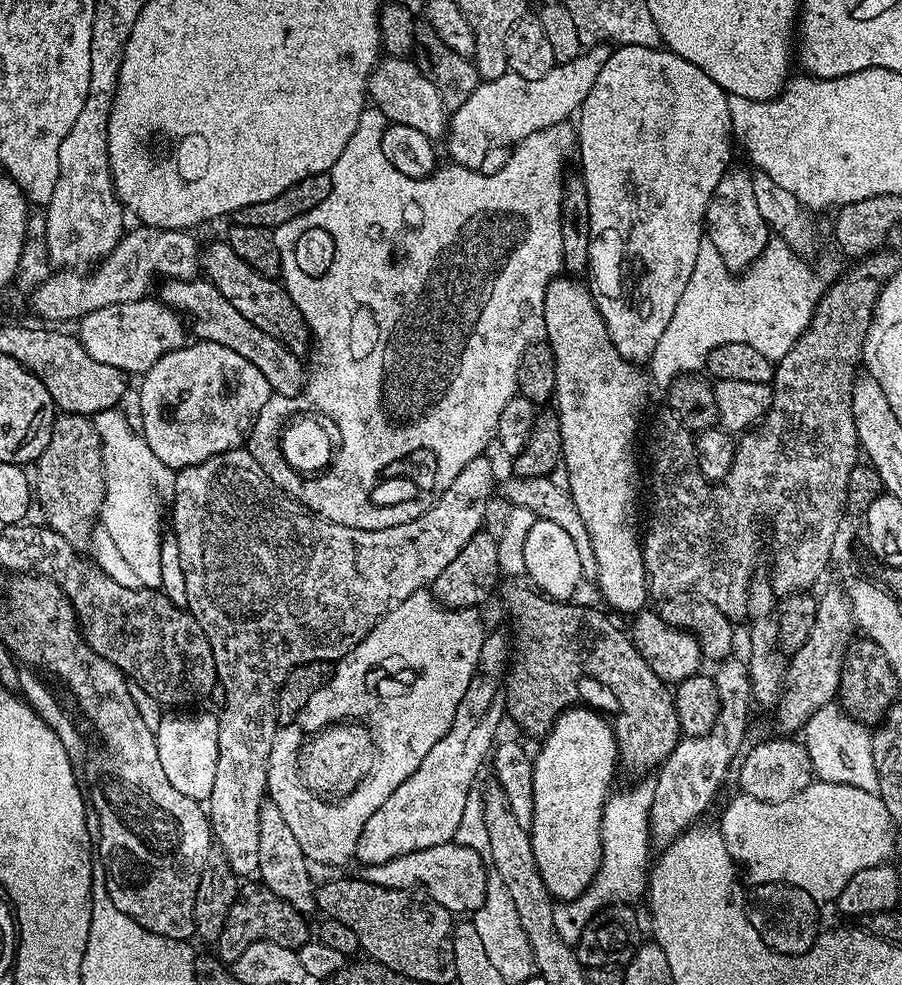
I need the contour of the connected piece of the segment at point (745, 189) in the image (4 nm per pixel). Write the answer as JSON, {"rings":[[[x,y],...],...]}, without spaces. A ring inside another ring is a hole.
{"rings":[[[729,170],[720,179],[718,186],[714,186],[714,194],[708,207],[706,236],[714,242],[722,262],[732,270],[747,268],[770,243],[770,225],[762,218],[762,214],[758,214],[752,177],[747,171],[744,173]]]}

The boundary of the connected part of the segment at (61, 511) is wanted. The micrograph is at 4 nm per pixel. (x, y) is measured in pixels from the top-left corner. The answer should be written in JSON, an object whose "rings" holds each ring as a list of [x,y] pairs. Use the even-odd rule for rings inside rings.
{"rings":[[[57,415],[50,434],[50,442],[34,464],[34,469],[36,468],[34,496],[38,501],[38,508],[44,511],[43,519],[48,527],[73,542],[80,542],[83,536],[91,534],[92,527],[97,527],[100,507],[104,501],[104,463],[102,462],[98,430],[94,430],[91,419],[87,415],[79,415]]]}

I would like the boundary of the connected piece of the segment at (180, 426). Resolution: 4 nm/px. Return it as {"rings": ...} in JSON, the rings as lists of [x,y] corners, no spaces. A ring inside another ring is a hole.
{"rings":[[[189,342],[183,348],[166,353],[148,372],[143,373],[140,384],[140,424],[144,441],[167,468],[189,468],[214,454],[239,448],[247,441],[254,422],[274,394],[254,362],[246,362],[242,354],[234,354],[221,344]]]}

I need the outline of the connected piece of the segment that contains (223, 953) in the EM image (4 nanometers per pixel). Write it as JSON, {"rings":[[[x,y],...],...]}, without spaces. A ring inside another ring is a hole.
{"rings":[[[253,882],[245,883],[234,898],[234,906],[230,906],[230,914],[226,914],[226,922],[222,926],[222,934],[214,941],[215,951],[224,964],[231,966],[246,946],[254,942],[269,940],[278,946],[300,949],[310,939],[310,928],[305,913],[294,910],[282,898],[273,894],[265,884]],[[217,948],[217,949],[216,949]]]}

